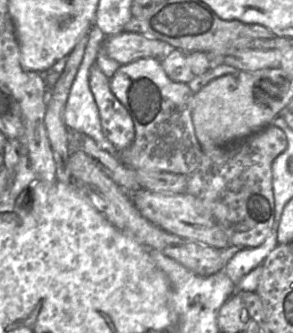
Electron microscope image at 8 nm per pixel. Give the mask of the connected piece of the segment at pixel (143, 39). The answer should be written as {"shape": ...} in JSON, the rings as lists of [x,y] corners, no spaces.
{"shape":[[[127,31],[107,36],[103,48],[110,58],[121,65],[147,57],[161,59],[171,49],[163,40]]]}

